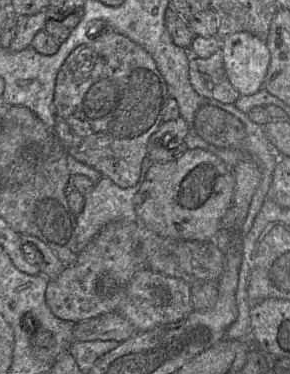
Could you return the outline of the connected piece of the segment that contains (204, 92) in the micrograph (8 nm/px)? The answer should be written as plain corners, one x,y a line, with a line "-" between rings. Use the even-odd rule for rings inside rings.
222,47
208,58
191,57
189,80
200,96
221,103
234,104
241,96
226,75

